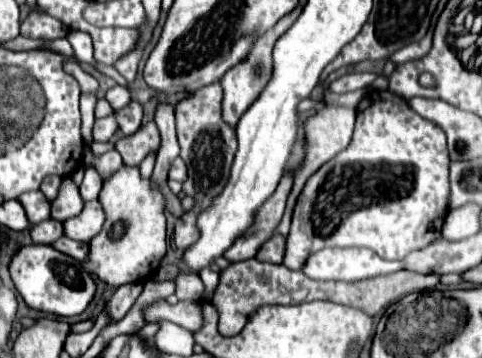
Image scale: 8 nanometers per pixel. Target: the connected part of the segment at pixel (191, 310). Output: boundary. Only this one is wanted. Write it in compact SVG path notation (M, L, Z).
M164 300L146 308L146 320L148 322L158 322L160 318L178 324L192 334L196 334L204 324L202 306L170 306Z

